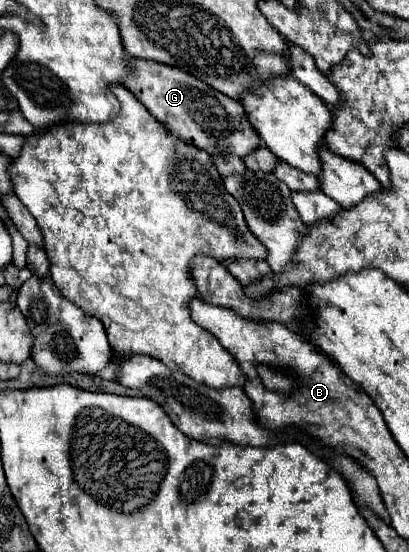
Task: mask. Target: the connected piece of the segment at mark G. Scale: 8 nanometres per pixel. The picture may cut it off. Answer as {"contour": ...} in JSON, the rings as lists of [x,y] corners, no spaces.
{"contour":[[[133,59],[131,65],[135,71],[129,79],[125,79],[125,87],[147,107],[153,117],[157,117],[159,123],[169,127],[169,133],[175,139],[193,143],[193,147],[201,147],[211,157],[229,153],[245,159],[261,147],[261,139],[239,101],[213,91],[207,83],[201,83],[201,79],[185,75],[185,71],[177,71],[177,67],[165,67],[163,63],[149,63],[143,59]]]}

